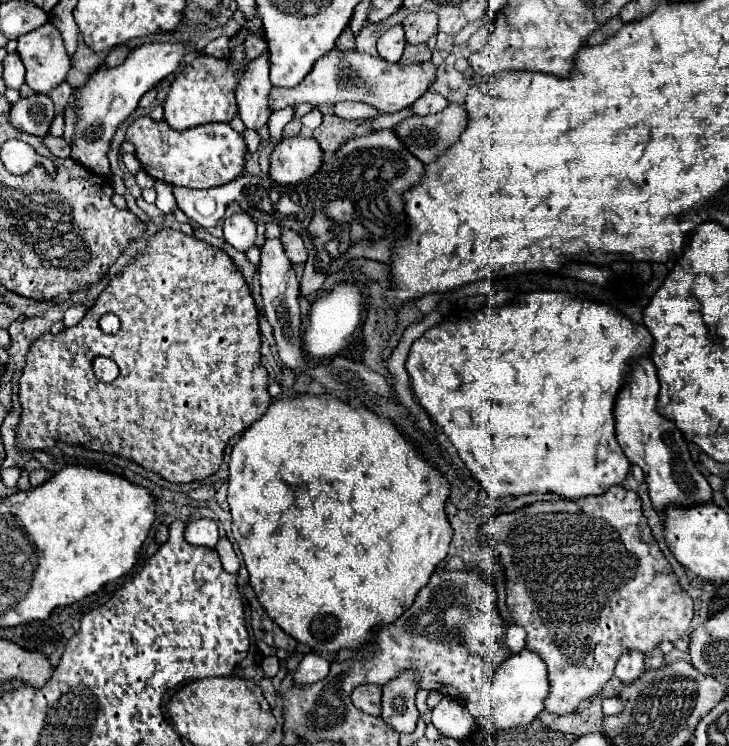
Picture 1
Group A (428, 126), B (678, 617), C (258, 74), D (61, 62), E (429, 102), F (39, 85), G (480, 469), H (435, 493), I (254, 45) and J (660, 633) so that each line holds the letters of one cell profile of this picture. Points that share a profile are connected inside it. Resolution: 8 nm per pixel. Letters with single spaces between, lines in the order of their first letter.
A
B J
C
D F
E
G
H
I

